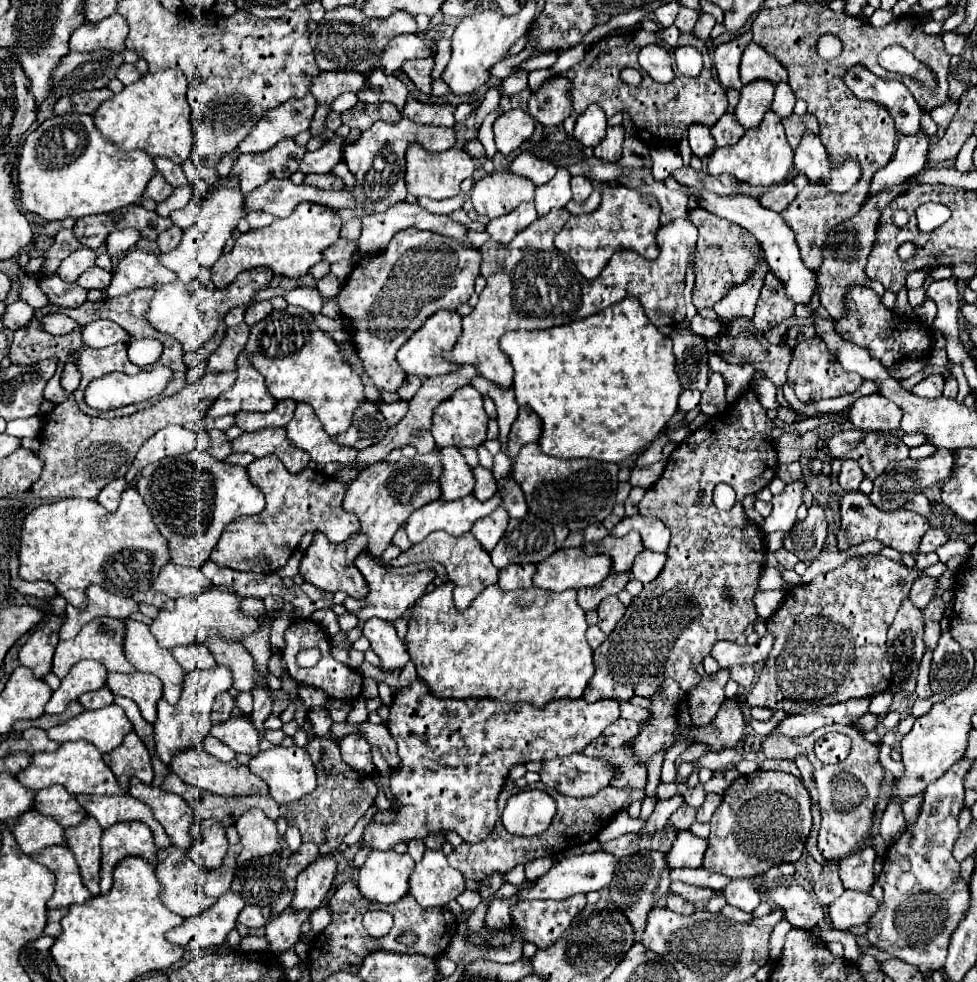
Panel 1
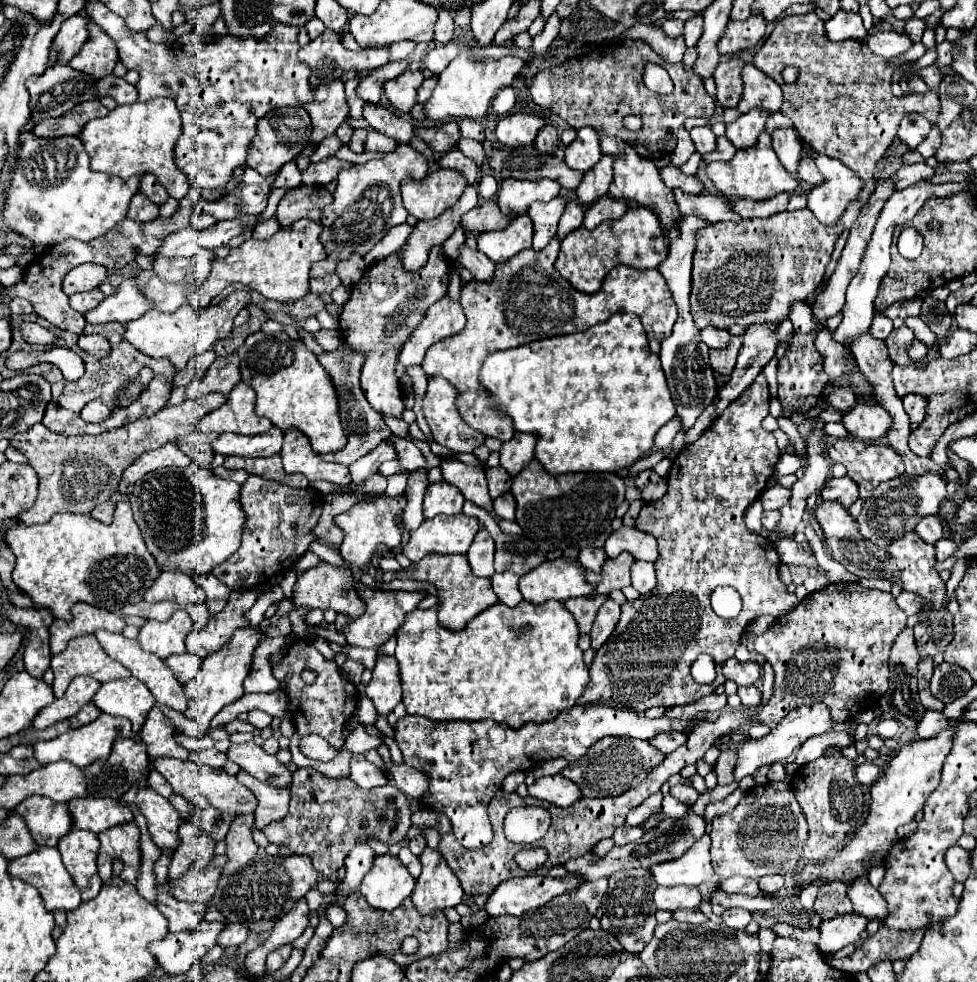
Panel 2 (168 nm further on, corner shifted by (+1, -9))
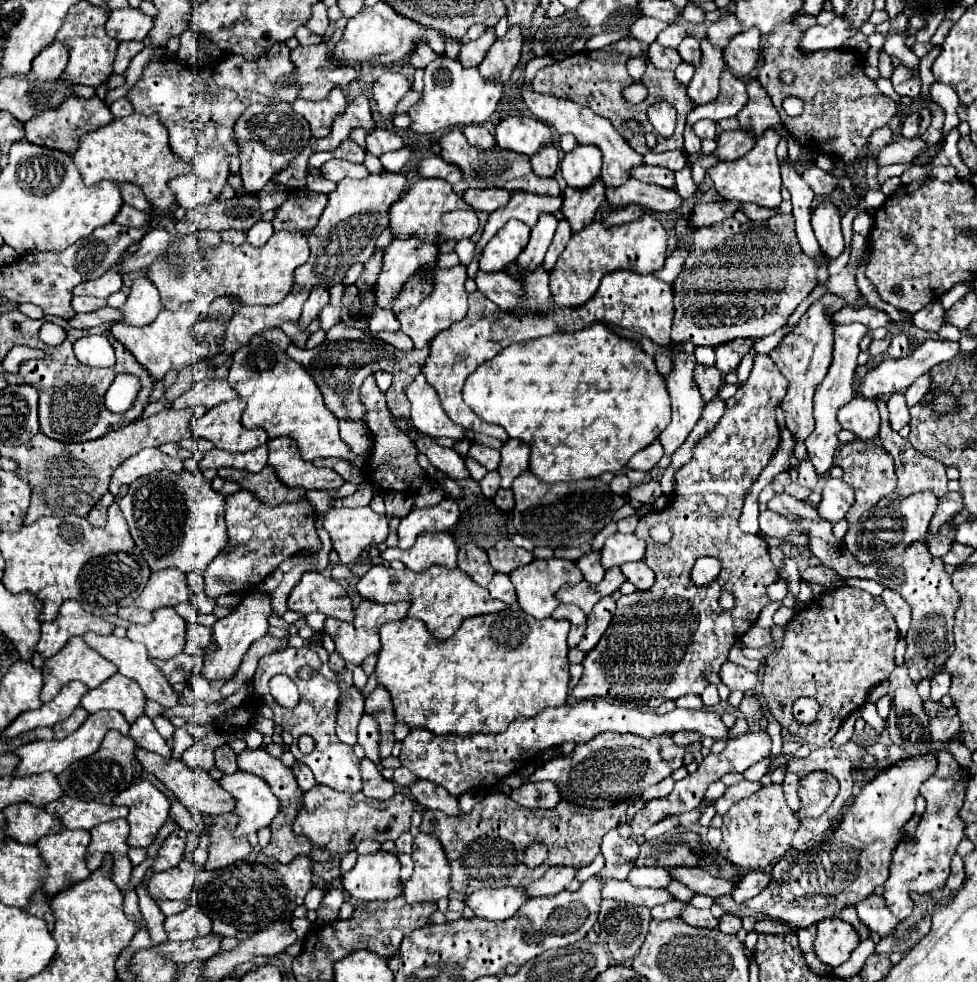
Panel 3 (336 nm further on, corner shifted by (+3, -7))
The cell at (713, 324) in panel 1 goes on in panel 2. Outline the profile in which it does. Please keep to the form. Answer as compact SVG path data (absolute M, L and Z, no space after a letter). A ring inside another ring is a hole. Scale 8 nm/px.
M706 327L700 331L702 341L710 347L710 349L718 349L724 347L730 341L730 333L726 329L714 329L714 327Z

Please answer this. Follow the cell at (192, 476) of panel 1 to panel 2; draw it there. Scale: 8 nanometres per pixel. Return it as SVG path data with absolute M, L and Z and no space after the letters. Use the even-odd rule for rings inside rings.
M190 463L184 469L156 469L146 473L146 477L140 477L134 483L130 505L160 571L182 571L192 577L210 573L240 547L240 533L246 523L246 513L240 503L240 485L230 479L220 479L210 469L202 469L196 463Z

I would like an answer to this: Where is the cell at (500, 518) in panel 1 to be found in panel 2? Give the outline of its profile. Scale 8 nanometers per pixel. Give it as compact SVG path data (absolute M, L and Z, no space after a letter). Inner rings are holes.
M484 527L476 533L466 555L468 555L472 571L478 577L492 577L494 575L494 563L492 563L494 561L494 539Z

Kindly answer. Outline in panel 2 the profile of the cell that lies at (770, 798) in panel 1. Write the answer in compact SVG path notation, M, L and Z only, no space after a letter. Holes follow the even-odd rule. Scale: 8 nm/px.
M766 783L746 791L738 807L716 817L712 821L710 839L712 867L720 879L732 875L760 879L764 875L790 873L796 869L808 839L808 823L788 783Z

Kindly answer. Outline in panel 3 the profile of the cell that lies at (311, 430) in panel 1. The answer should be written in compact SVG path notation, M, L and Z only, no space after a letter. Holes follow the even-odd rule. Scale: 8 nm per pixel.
M276 437L268 441L268 465L276 471L278 479L290 489L304 491L332 491L342 487L340 475L332 469L318 469L306 463L290 437Z

